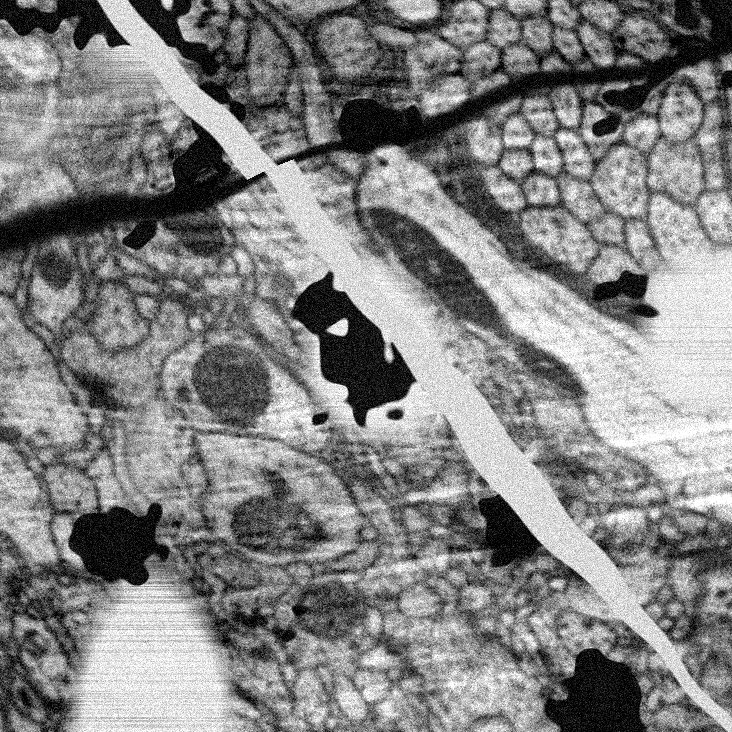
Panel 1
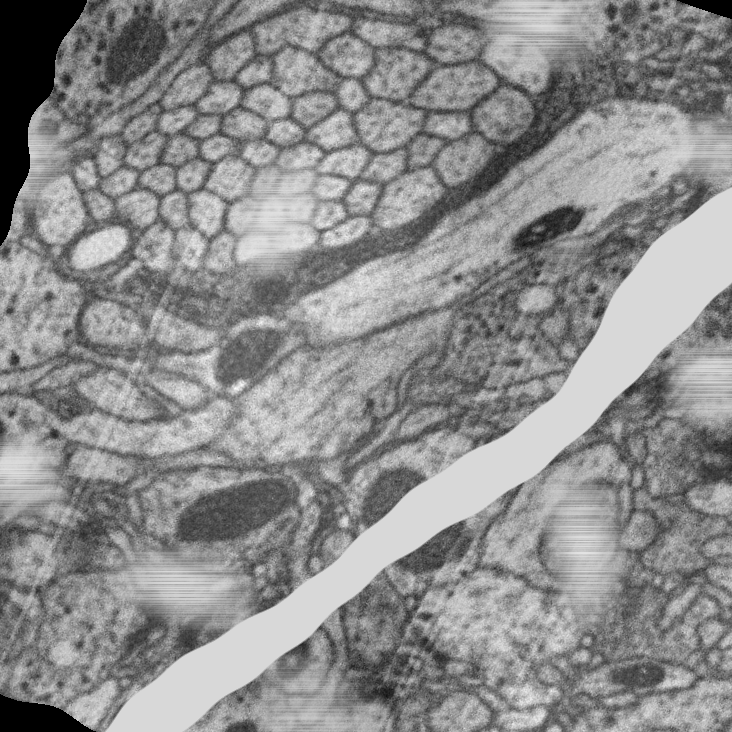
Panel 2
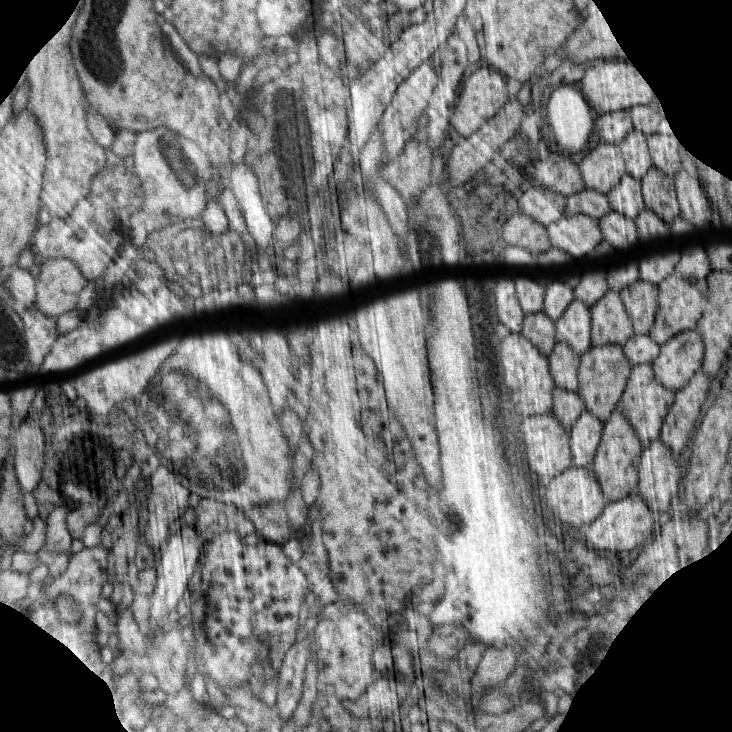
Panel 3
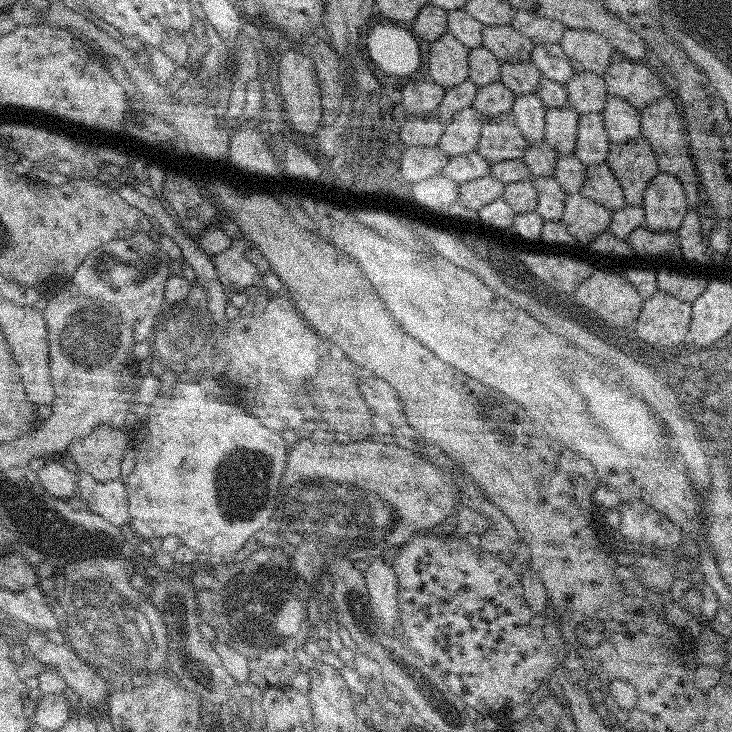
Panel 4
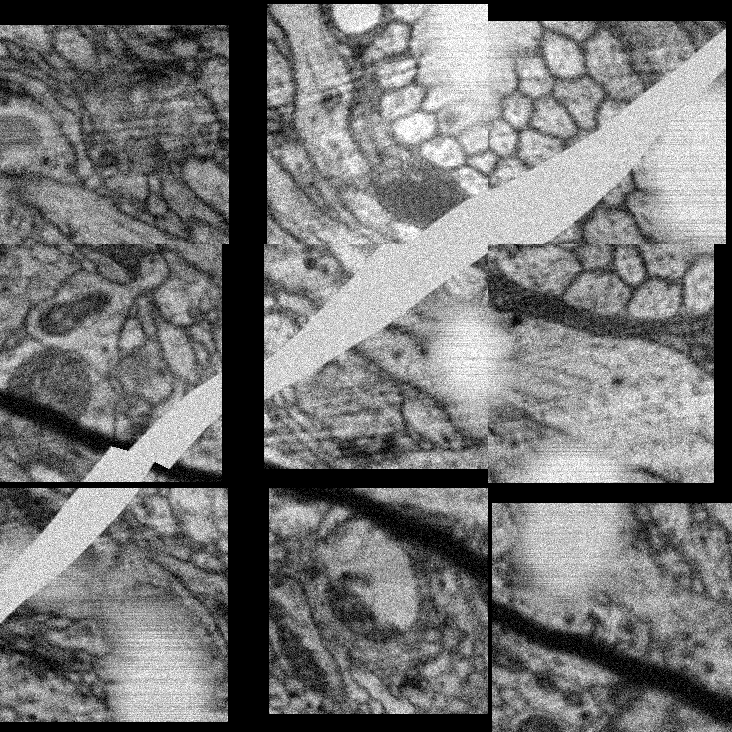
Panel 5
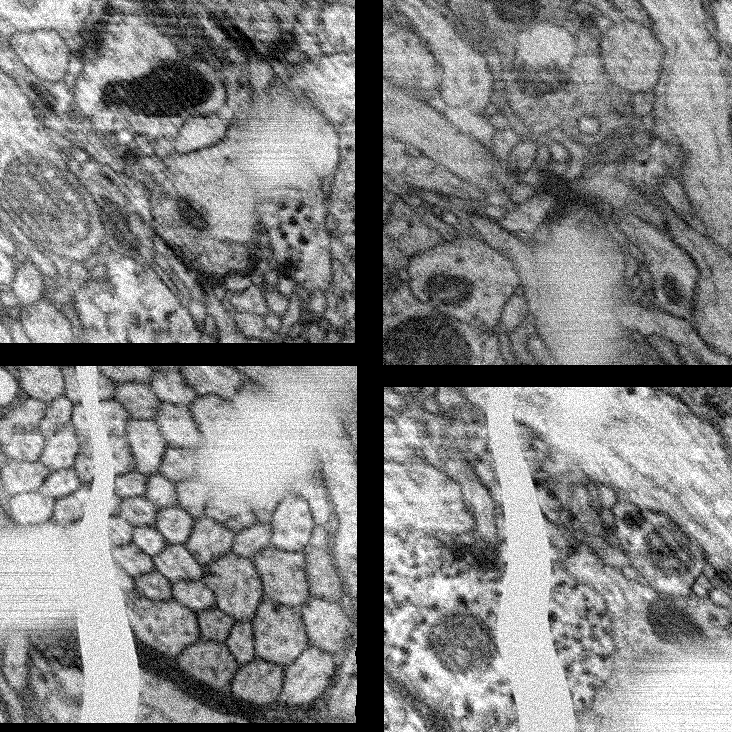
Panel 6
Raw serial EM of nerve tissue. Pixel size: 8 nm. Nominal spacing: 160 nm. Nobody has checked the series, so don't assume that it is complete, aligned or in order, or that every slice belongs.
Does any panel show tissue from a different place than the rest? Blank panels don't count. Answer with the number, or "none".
none

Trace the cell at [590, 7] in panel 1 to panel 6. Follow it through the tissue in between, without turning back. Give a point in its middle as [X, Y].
[209, 377]

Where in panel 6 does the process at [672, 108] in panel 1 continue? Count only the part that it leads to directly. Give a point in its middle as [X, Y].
[293, 526]

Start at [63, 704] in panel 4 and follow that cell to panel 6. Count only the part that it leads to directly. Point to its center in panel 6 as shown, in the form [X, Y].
[29, 286]

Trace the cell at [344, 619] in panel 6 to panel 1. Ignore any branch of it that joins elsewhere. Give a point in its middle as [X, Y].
[723, 221]

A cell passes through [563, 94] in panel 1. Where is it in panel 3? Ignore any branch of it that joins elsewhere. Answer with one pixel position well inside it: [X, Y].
[592, 286]

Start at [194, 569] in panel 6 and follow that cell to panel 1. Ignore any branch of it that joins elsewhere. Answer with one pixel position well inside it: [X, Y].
[577, 158]

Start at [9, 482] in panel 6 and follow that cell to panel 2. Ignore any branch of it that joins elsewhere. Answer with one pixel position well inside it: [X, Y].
[219, 256]

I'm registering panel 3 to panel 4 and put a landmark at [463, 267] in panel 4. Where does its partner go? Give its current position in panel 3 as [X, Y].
[447, 328]

